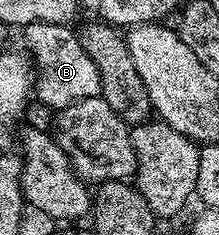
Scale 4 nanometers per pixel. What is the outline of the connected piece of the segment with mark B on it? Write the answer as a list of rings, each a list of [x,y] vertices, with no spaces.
[[[34,22],[22,27],[21,34],[27,41],[25,47],[33,63],[33,94],[38,101],[58,112],[86,98],[102,95],[103,85],[97,64],[85,52],[78,33],[71,26]]]

